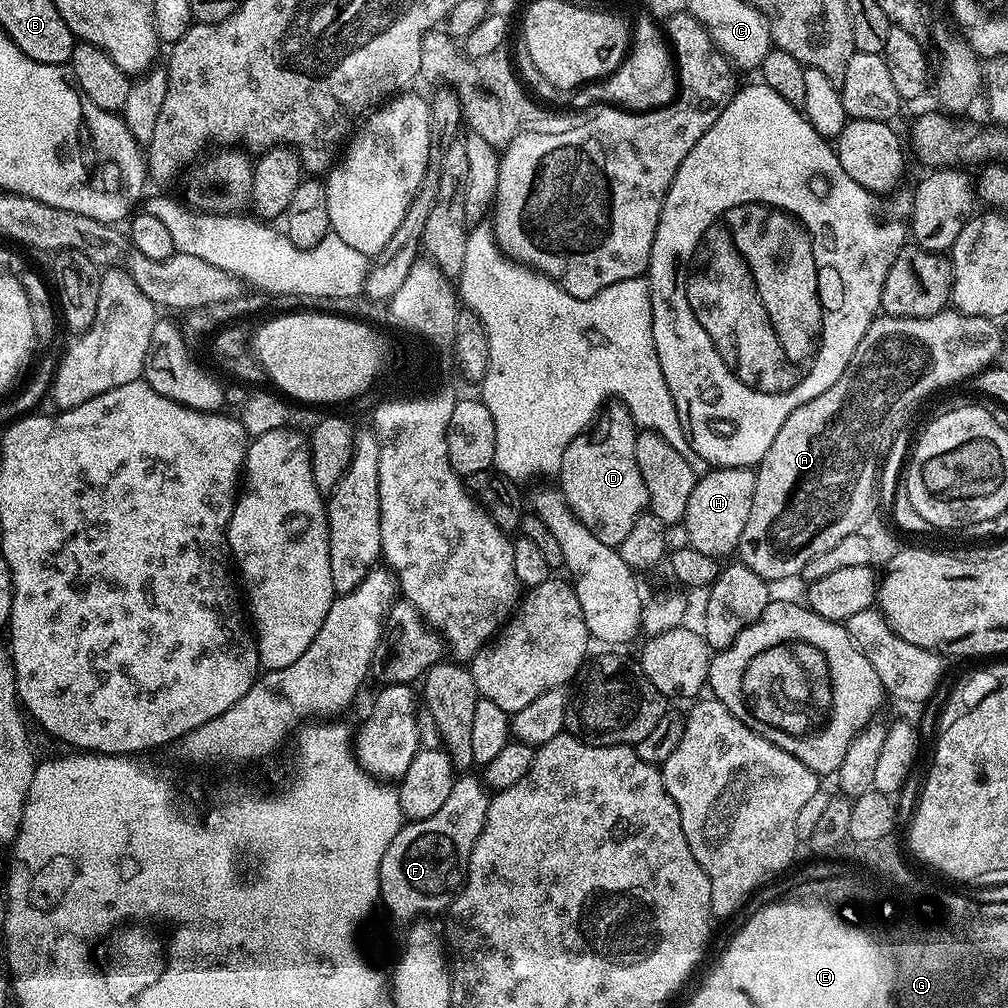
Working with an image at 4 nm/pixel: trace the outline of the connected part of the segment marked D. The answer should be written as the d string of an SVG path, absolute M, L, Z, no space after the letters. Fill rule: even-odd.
M612 402L603 409L602 418L597 419L583 434L576 436L574 442L566 446L566 454L562 454L562 466L558 473L560 493L566 498L577 520L603 544L619 546L626 538L626 534L634 530L634 522L638 522L638 518L645 515L648 508L646 482L642 482L638 458L634 458L637 431L638 426L632 421L628 409L619 402Z

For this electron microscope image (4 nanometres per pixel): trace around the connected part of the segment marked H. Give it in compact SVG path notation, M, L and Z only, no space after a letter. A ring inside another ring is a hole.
M713 467L703 473L686 502L682 528L688 531L687 543L694 550L715 558L723 558L731 552L733 555L740 547L742 530L746 530L746 518L750 518L755 485L756 473L752 468Z

